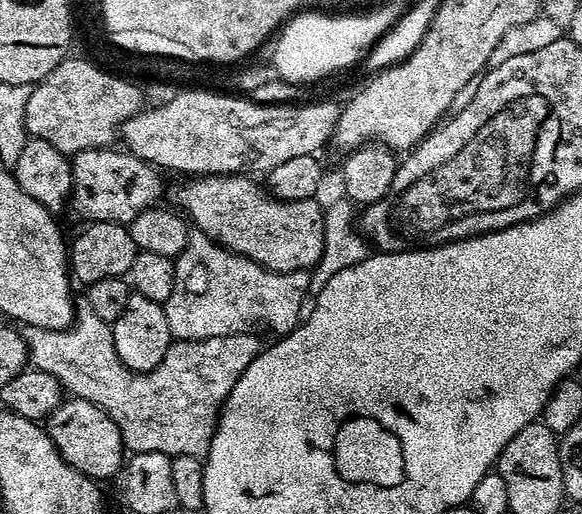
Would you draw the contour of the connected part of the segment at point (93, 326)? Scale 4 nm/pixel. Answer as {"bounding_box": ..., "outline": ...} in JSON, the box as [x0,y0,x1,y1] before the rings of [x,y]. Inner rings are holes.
{"bounding_box":[25,301,260,456],"outline":[[[85,301],[76,307],[74,324],[63,331],[49,331],[43,327],[31,327],[25,332],[28,363],[35,371],[50,373],[60,381],[63,392],[73,398],[83,399],[108,413],[122,434],[122,446],[127,452],[151,451],[168,456],[197,455],[205,456],[210,450],[210,442],[218,430],[218,417],[222,414],[222,404],[236,381],[248,369],[248,365],[258,356],[260,344],[258,335],[225,335],[211,339],[180,339],[171,342],[168,353],[160,365],[151,371],[129,371],[120,361],[114,344],[114,328],[100,321],[92,313],[92,305]]]}

